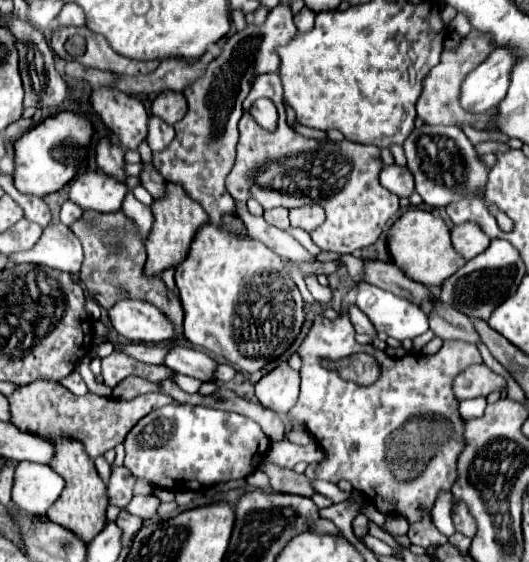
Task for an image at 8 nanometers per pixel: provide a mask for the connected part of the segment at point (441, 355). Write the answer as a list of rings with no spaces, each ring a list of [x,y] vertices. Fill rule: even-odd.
[[[338,314],[336,320],[328,320],[324,316],[316,316],[306,340],[300,346],[302,368],[300,368],[300,398],[296,406],[288,412],[290,420],[300,420],[300,424],[314,434],[314,438],[326,450],[326,460],[316,468],[316,478],[338,482],[348,480],[356,490],[366,494],[378,512],[382,514],[400,514],[406,516],[408,522],[422,520],[424,512],[430,512],[438,494],[448,492],[458,478],[456,460],[464,448],[464,420],[458,412],[458,400],[452,392],[452,382],[458,372],[464,372],[472,364],[484,364],[478,348],[468,342],[448,340],[444,346],[434,354],[406,354],[402,358],[390,358],[386,352],[376,350],[372,344],[358,344],[354,340],[354,328],[346,314]],[[366,352],[378,360],[380,378],[370,386],[360,386],[356,382],[342,380],[336,372],[324,368],[320,358],[344,358],[350,354]],[[422,414],[442,414],[452,422],[454,434],[452,438],[440,448],[440,452],[430,460],[426,470],[406,482],[396,480],[392,470],[388,468],[384,444],[386,438],[400,428],[408,418],[422,416]]]

